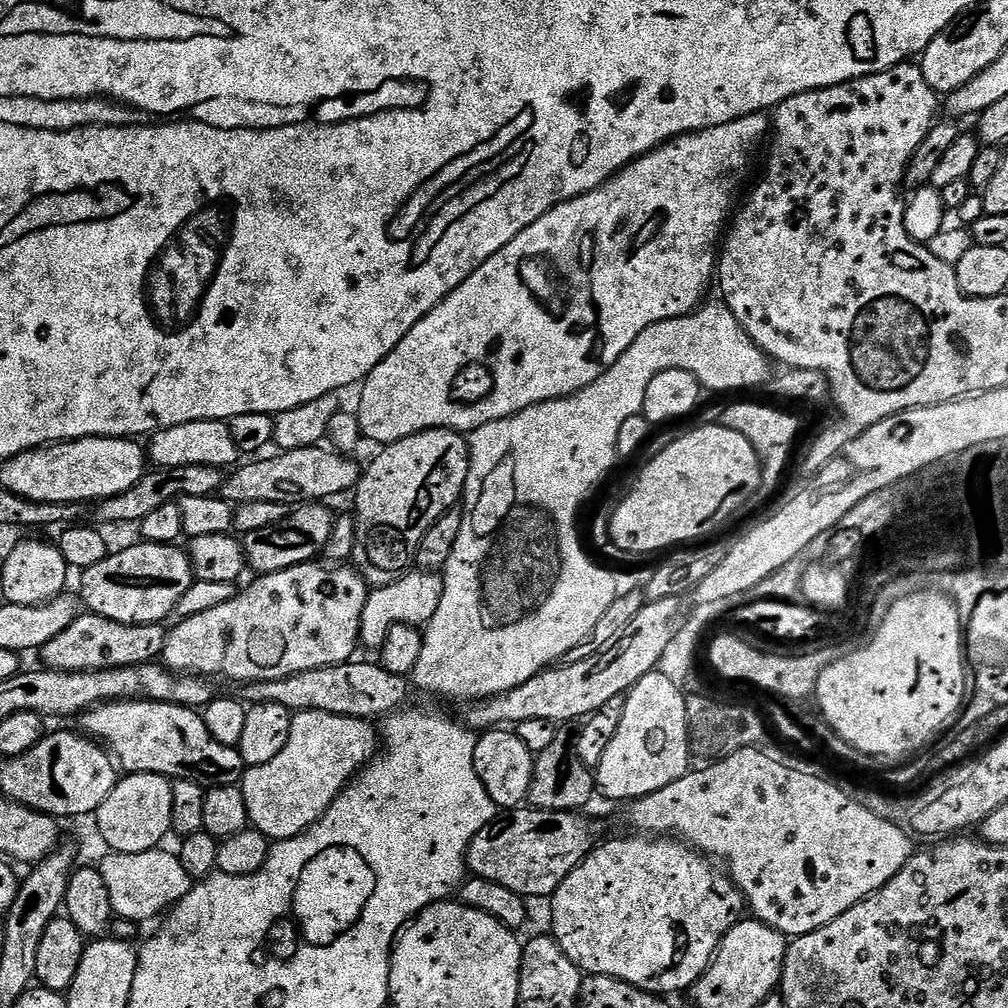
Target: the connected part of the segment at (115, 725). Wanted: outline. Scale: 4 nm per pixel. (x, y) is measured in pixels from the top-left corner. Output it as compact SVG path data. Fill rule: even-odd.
M147 698L113 700L110 704L97 704L96 707L88 709L79 717L78 723L81 724L79 727L93 740L107 747L117 765L128 774L149 772L169 777L172 780L189 780L198 782L206 790L231 784L239 785L244 778L246 765L240 749L222 746L222 742L214 742L214 738L210 738L210 730L206 730L203 715L195 708L163 704Z

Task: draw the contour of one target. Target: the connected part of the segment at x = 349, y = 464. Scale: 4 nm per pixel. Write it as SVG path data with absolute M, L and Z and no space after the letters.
M328 446L280 452L273 460L260 459L264 458L252 458L249 464L233 467L220 487L220 499L233 506L246 502L278 502L289 506L328 502L331 496L351 493L362 475L361 465L356 465L351 455L341 454Z

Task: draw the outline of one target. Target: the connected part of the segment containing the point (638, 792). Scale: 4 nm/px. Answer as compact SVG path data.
M659 670L646 674L646 678L639 680L627 692L624 696L622 723L614 733L606 754L602 754L602 762L594 770L599 795L604 795L608 800L624 800L623 802L640 800L662 790L662 786L670 786L670 782L688 773L690 753L685 697L685 689Z

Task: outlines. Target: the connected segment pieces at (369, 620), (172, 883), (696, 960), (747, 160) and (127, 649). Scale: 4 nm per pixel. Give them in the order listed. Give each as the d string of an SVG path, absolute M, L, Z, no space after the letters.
M409 570L393 584L381 588L373 587L366 598L366 607L362 609L360 644L363 647L379 650L386 642L386 636L394 626L408 624L419 629L434 618L438 602L442 602L444 577L432 570Z
M152 849L143 851L142 854L122 854L122 853L107 853L107 857L100 862L100 869L103 878L106 881L106 888L110 893L110 900L113 913L119 919L135 920L137 922L145 922L156 915L159 917L169 908L175 905L192 889L192 876L186 872L186 868L182 866L179 855L166 852L166 849Z
M631 834L625 840L608 840L592 849L590 855L576 867L571 874L558 886L551 896L553 908L553 926L551 935L562 946L566 958L579 966L581 973L594 976L608 976L611 980L620 980L623 984L632 984L644 992L653 994L668 994L664 992L680 992L691 989L697 978L708 969L712 963L722 938L745 915L744 896L732 882L732 877L725 874L709 857L699 853L695 848L676 838L649 838L644 834Z
M755 112L746 118L726 122L722 126L678 136L667 144L661 144L653 152L631 160L623 170L615 172L602 186L554 206L546 214L542 214L538 222L526 226L526 230L522 230L522 234L518 234L514 242L506 242L506 246L502 246L498 254L486 258L486 262L482 262L482 266L478 266L478 270L470 274L470 278L462 281L442 303L434 306L434 310L430 310L430 314L426 314L426 318L422 318L418 326L414 326L414 330L410 330L410 334L406 334L406 338L402 338L402 342L394 346L391 354L382 362L378 362L378 366L374 366L371 374L364 379L359 389L360 408L358 407L363 439L373 440L376 446L383 446L398 442L402 438L410 438L410 434L435 428L449 428L455 432L471 434L476 428L486 426L486 422L498 422L535 404L572 396L598 378L602 378L602 374L606 374L606 370L610 370L610 366L614 366L614 362L618 362L618 358L626 354L630 342L634 342L634 338L638 338L638 334L642 334L646 326L654 326L663 320L677 320L679 316L695 313L701 307L708 287L711 284L713 287L714 277L718 272L718 245L733 215L732 203L735 202L736 195L748 176L748 167L752 164L752 155L755 154L756 147L763 140L765 143L769 135L770 120L766 117L767 115Z
M91 614L77 615L76 621L58 638L54 638L42 649L45 669L53 672L97 672L107 668L133 668L139 664L159 661L164 655L164 644L168 632L163 623L123 624L110 618Z

